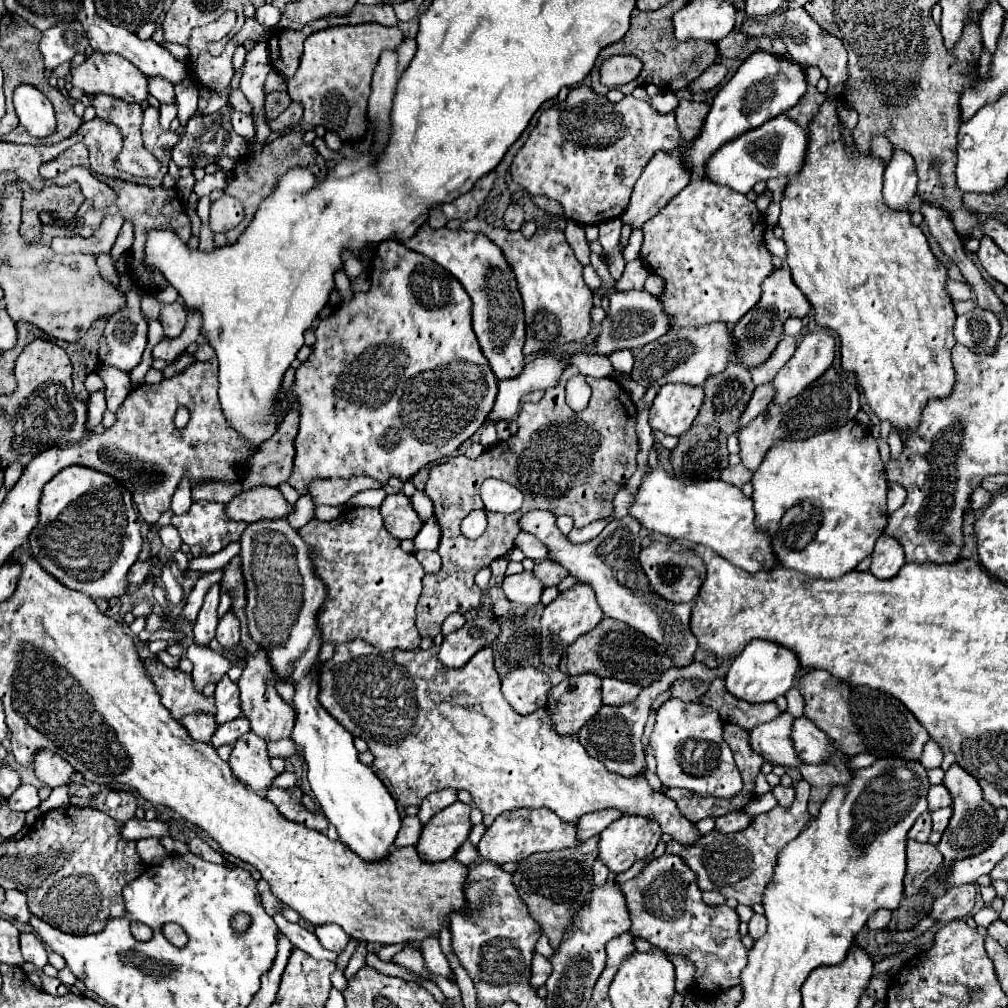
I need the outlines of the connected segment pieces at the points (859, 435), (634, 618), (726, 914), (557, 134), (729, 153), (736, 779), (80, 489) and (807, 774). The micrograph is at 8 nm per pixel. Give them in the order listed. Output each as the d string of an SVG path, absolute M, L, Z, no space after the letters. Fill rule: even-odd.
M859 421L817 433L809 439L785 439L771 445L763 465L753 473L755 523L773 539L779 563L813 577L837 579L853 571L867 555L887 525L887 475L879 459L877 441Z
M535 509L521 515L519 527L521 531L535 535L539 541L543 541L549 547L549 559L569 569L569 573L575 575L579 583L587 583L593 587L593 591L597 593L597 601L607 617L619 619L629 627L633 627L635 631L649 637L651 641L663 645L673 665L681 665L681 667L691 665L697 649L697 639L691 633L691 625L689 625L691 605L669 603L667 599L663 601L663 597L649 587L649 581L637 559L641 551L639 547L641 523L635 517L625 515L623 519L613 519L595 539L581 545L573 545L557 529L555 519L557 517L551 511Z
M661 855L653 859L637 877L625 881L621 889L625 893L627 909L633 921L629 931L635 937L643 937L661 951L667 951L677 957L683 955L685 959L689 959L695 967L695 989L701 991L701 995L715 997L725 989L741 985L739 975L747 965L747 949L743 947L739 935L739 915L729 905L705 905L701 899L701 889L697 887L695 873L689 869L689 865L685 865L681 857Z
M577 85L569 91L569 97L565 101L541 113L537 127L531 131L527 143L515 155L509 173L511 179L523 189L527 189L531 195L545 195L549 199L557 199L563 205L567 219L579 225L599 225L603 221L619 217L625 211L635 181L639 179L653 153L659 149L671 151L675 149L675 145L679 145L679 131L673 113L669 113L667 117L659 115L651 111L645 101L635 99L633 95L627 95L619 103L609 103L607 97L593 93L591 87ZM595 141L613 145L595 147Z
M787 115L775 117L761 127L751 129L751 133L743 133L743 137L739 135L733 141L727 141L719 151L715 151L715 155L711 155L705 163L705 179L747 194L759 181L767 181L779 175L787 175L789 179L797 177L803 165L805 149L807 131L791 121Z
M669 699L661 705L649 745L657 761L657 777L665 787L683 787L703 797L721 799L735 797L743 787L733 753L723 741L723 721L715 709L703 703Z
M73 465L59 471L57 477L53 477L43 489L43 495L39 501L39 523L29 533L29 545L39 565L65 587L73 591L81 591L93 599L123 597L129 587L127 571L137 561L137 555L143 545L143 539L139 533L139 519L133 509L131 493L123 485L119 485L111 475L95 473L81 465Z
M835 753L835 755L831 755L827 761L823 761L819 765L803 763L797 769L799 769L801 777L811 785L809 813L813 817L819 813L819 807L823 805L831 785L845 785L845 783L851 781L851 771L847 769L843 753Z

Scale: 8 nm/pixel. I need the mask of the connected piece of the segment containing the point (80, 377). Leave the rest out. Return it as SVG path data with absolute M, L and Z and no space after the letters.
M97 319L93 321L91 329L87 331L87 335L75 343L67 343L67 355L71 357L71 363L73 363L73 393L79 401L87 403L89 399L89 393L83 385L85 377L89 373L93 373L99 365L87 365L91 361L91 357L95 359L97 357L97 351L99 351L99 339L101 339L101 333L105 329L105 319Z

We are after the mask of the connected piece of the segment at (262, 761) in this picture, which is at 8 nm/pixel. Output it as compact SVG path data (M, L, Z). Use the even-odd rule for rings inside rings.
M253 731L237 739L229 757L229 765L233 769L233 775L253 791L269 789L279 775L269 763L265 741Z

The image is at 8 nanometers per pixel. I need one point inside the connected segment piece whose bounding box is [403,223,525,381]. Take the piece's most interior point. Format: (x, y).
(497, 311)

